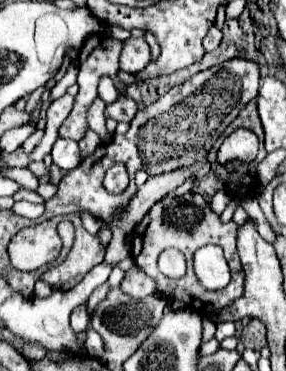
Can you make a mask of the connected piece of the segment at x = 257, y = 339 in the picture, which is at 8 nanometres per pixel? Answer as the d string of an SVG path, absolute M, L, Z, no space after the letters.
M258 319L250 321L244 327L244 331L240 335L240 341L244 343L244 347L256 349L256 351L260 351L262 347L266 347L266 327L264 327L264 323L260 323Z

